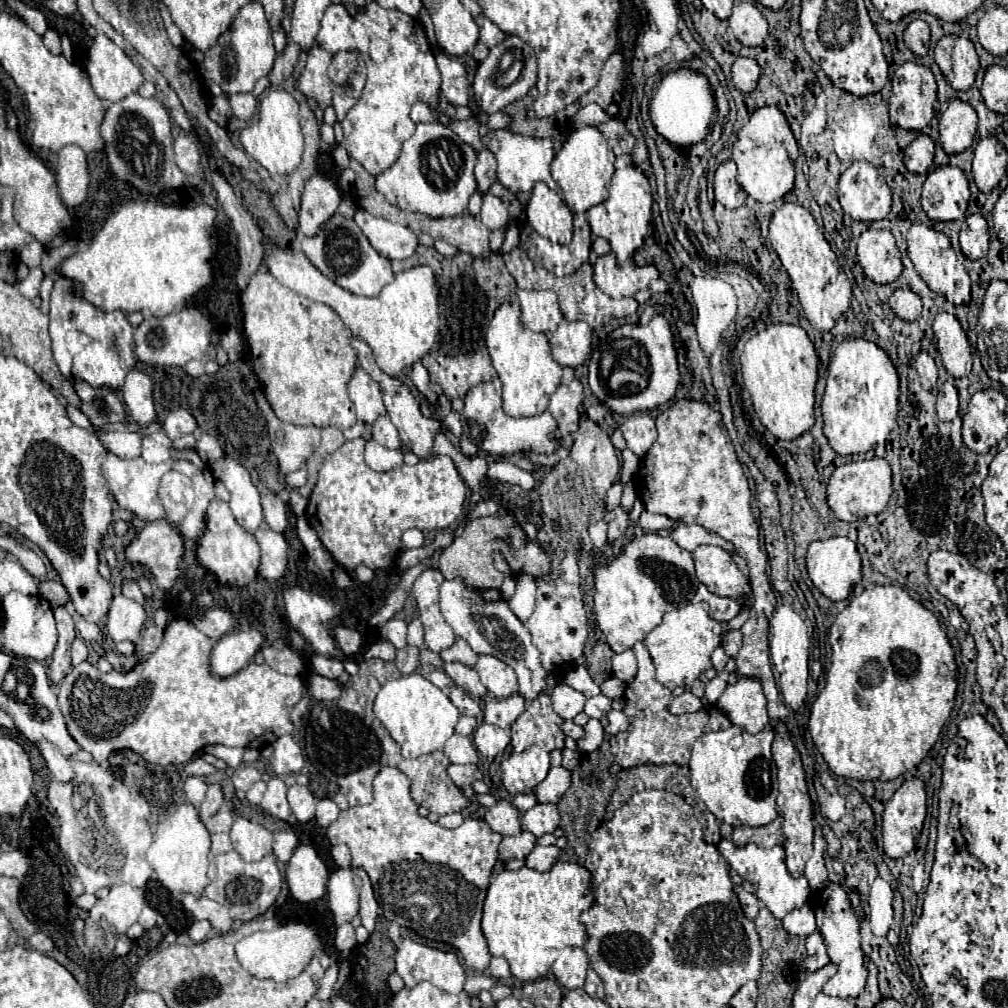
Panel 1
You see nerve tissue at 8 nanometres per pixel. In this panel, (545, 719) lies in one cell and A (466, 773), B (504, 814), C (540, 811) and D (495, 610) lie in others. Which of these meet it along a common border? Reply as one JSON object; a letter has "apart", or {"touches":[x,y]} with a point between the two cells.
{"A":"apart","B":"apart","C":"apart","D":{"touches":[534,697]}}

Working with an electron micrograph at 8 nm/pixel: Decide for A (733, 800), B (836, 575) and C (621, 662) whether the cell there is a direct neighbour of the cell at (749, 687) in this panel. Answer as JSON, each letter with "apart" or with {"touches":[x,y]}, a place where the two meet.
{"A":{"touches":[747,731]},"B":"apart","C":"apart"}

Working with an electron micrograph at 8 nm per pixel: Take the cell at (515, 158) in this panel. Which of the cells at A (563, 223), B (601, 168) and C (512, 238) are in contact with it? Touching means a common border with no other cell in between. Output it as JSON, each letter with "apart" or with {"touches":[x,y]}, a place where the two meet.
{"A":{"touches":[534,186]},"B":{"touches":[550,170]},"C":"apart"}

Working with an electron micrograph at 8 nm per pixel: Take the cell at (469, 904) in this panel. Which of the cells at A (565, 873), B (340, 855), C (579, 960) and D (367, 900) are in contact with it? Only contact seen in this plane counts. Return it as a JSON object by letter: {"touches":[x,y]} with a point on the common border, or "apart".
{"A":{"touches":[480,921]},"B":{"touches":[348,849]},"C":"apart","D":{"touches":[371,886]}}

